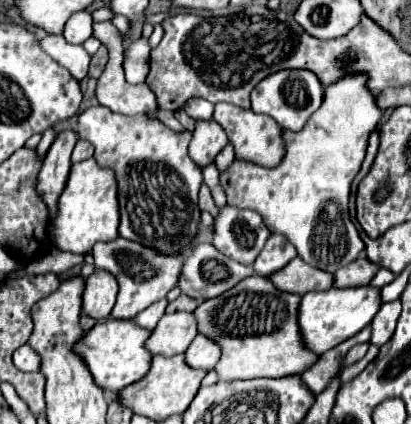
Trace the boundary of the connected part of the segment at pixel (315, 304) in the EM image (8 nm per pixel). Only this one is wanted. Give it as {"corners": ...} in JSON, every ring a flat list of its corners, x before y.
{"corners":[[352,287,352,289,328,289,318,293,308,293,302,297,298,307,298,327,300,337,306,349,310,349,316,355,322,355,330,351,332,347,340,345,348,337,356,335,360,329,370,325,372,317,380,309,380,289,372,287]]}

